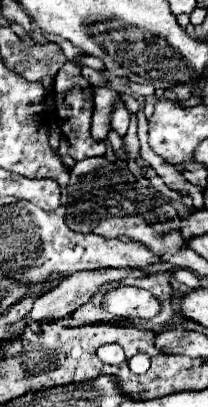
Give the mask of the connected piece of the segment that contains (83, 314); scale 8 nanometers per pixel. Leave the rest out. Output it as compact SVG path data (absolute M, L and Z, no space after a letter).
M108 284L108 286L102 286L92 298L90 298L90 302L86 302L86 304L82 304L76 312L74 312L74 322L80 326L80 324L100 324L103 322L118 322L118 320L114 320L109 313L104 312L102 306L100 306L100 302L102 302L102 296L110 290L112 286Z

